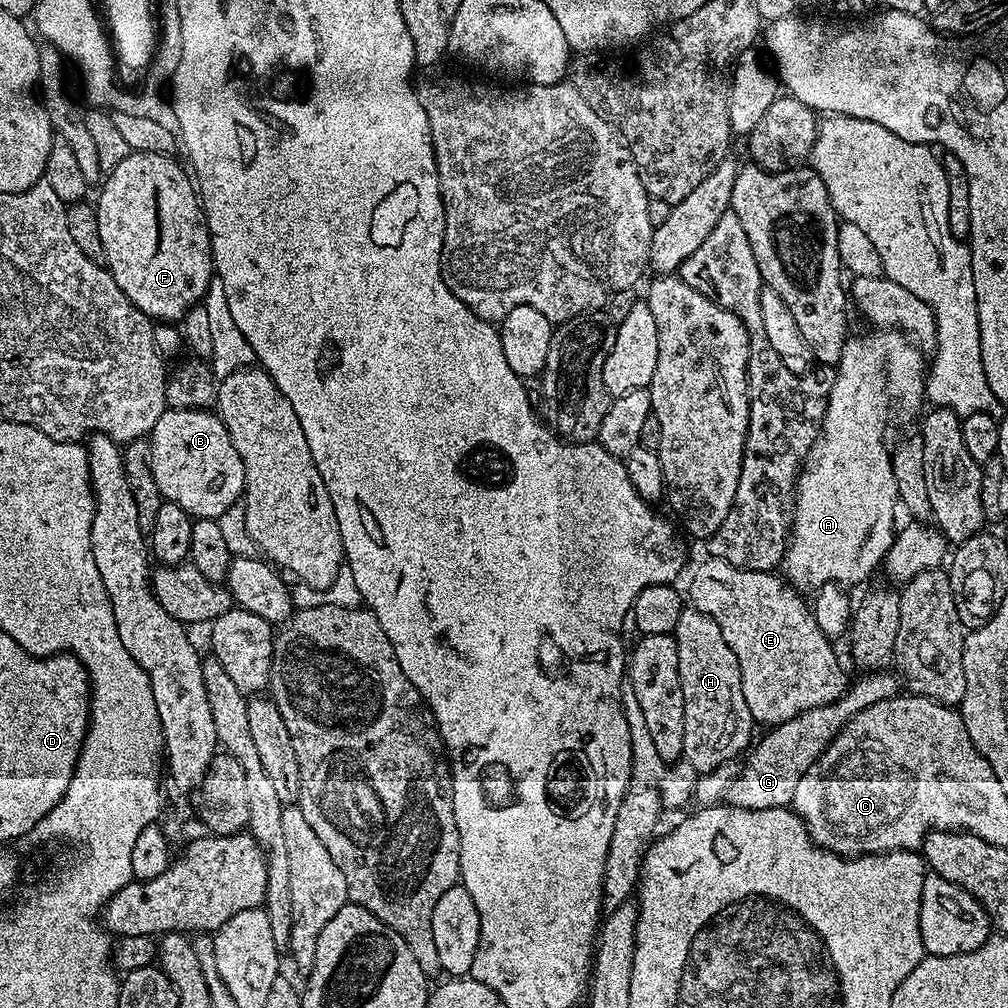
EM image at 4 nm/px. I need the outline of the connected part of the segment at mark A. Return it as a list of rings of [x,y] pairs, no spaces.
[[[868,330],[865,336],[849,335],[848,341],[842,346],[842,358],[835,365],[836,377],[832,380],[832,389],[826,395],[826,411],[822,421],[822,435],[810,449],[810,455],[806,463],[801,467],[800,474],[796,478],[796,490],[794,493],[794,507],[792,510],[792,527],[784,549],[782,561],[782,576],[800,594],[815,593],[823,584],[860,584],[872,571],[879,569],[884,562],[884,556],[890,550],[892,538],[898,531],[896,524],[896,508],[898,512],[898,497],[896,494],[896,479],[892,469],[892,454],[889,445],[884,445],[884,431],[888,428],[888,419],[892,411],[901,404],[904,408],[916,408],[926,400],[926,358],[925,355],[899,330]]]

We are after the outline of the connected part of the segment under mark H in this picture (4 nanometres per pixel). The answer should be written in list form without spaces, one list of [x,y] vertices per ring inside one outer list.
[[[691,606],[680,613],[674,635],[684,703],[683,759],[694,766],[698,774],[712,772],[718,766],[735,761],[735,756],[753,743],[754,721],[742,694],[738,658],[734,650],[726,646],[718,622]]]

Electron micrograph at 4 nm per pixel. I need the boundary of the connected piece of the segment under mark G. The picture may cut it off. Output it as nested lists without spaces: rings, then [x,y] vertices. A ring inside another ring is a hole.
[[[865,671],[857,680],[855,677],[849,683],[848,691],[833,704],[799,712],[796,719],[769,727],[765,731],[768,733],[761,738],[760,745],[758,740],[755,747],[747,753],[749,756],[744,768],[742,764],[736,777],[730,782],[727,803],[733,808],[746,810],[789,807],[794,798],[794,790],[798,790],[798,781],[802,779],[802,774],[806,774],[806,770],[814,766],[816,759],[828,749],[828,743],[840,733],[842,726],[846,726],[846,722],[850,722],[850,718],[854,718],[858,710],[866,710],[866,706],[874,706],[874,702],[889,700],[897,695],[896,684],[898,685],[897,677],[891,671]]]

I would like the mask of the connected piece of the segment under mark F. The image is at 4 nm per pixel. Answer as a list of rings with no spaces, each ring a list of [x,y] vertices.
[[[129,151],[128,156],[107,173],[99,189],[100,200],[95,201],[98,234],[106,250],[104,264],[108,273],[122,286],[122,294],[156,322],[183,321],[185,314],[203,301],[214,277],[212,236],[208,233],[197,185],[174,161],[172,156]]]

